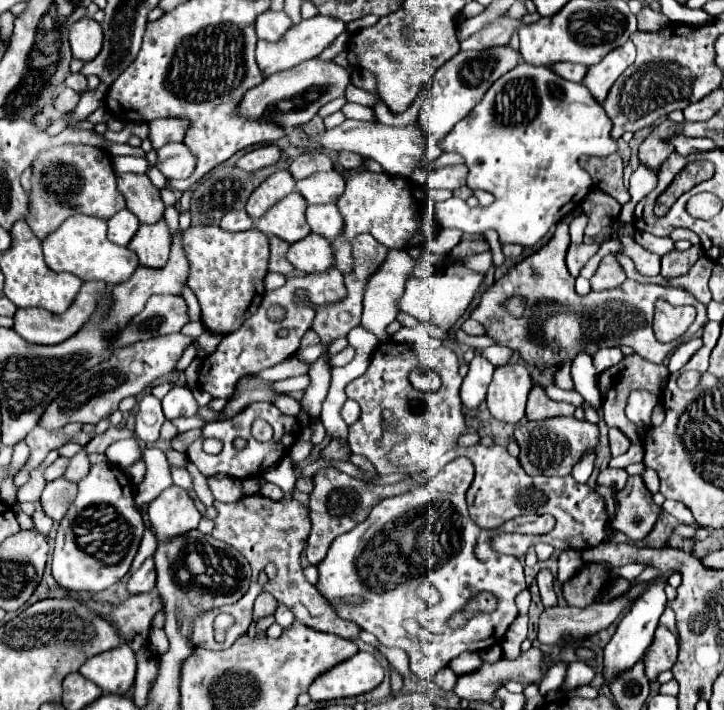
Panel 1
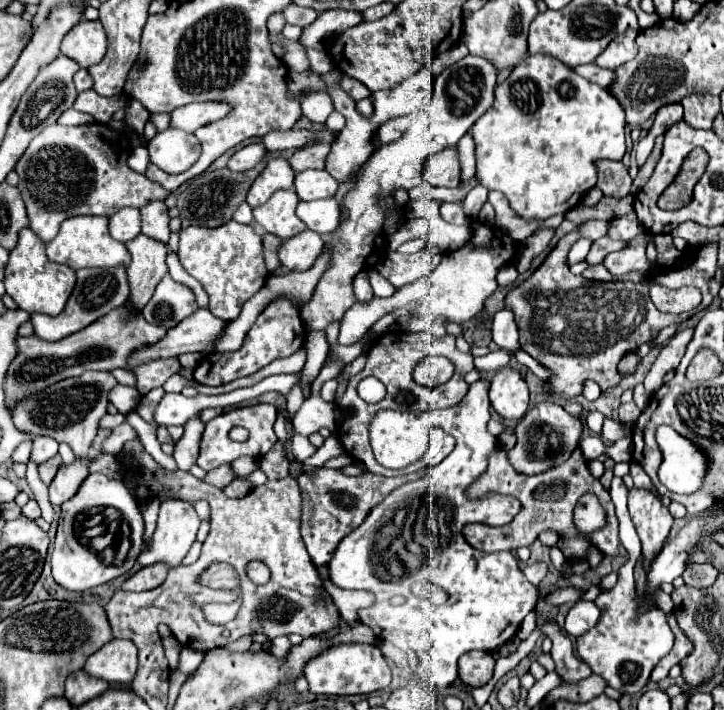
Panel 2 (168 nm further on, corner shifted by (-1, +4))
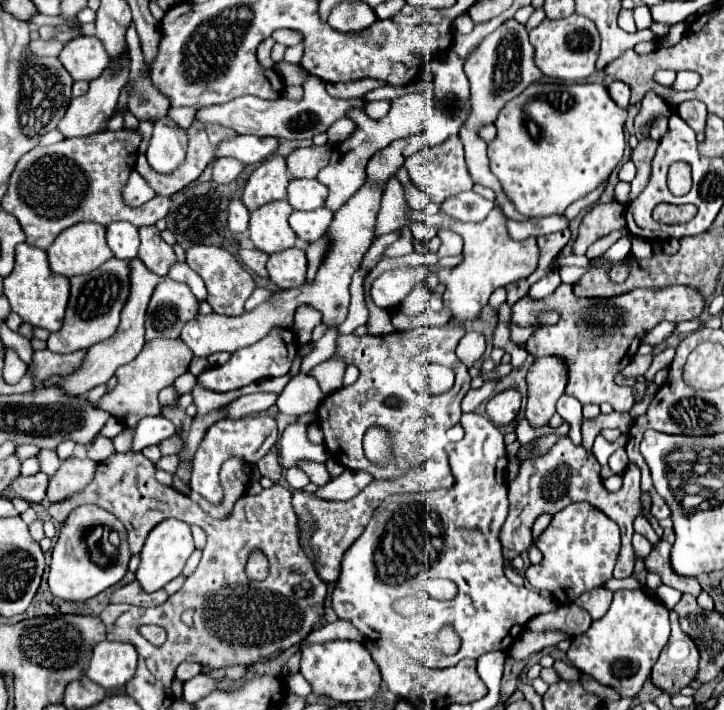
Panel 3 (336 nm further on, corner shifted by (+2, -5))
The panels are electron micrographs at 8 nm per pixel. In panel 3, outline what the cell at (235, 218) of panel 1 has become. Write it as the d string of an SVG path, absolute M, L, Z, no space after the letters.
M233 198L229 202L229 214L227 214L227 226L233 234L243 234L249 228L249 210L239 198Z

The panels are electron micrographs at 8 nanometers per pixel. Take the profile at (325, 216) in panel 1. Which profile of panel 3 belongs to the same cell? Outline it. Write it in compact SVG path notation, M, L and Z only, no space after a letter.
M317 208L311 212L293 212L289 216L289 224L303 242L315 242L327 232L331 218L333 218L331 210Z

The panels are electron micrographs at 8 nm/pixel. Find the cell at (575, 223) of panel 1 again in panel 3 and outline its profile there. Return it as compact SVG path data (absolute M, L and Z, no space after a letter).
M557 270L555 272L551 272L549 276L545 276L545 278L541 278L539 282L535 282L531 288L529 288L529 292L527 292L527 296L529 298L533 298L533 300L539 300L539 298L547 298L557 286L561 284L561 280L559 280L559 276L557 276Z

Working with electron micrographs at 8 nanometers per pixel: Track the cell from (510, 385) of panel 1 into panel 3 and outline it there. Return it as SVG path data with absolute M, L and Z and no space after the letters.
M505 390L495 394L487 404L487 414L495 424L511 424L521 410L521 392Z

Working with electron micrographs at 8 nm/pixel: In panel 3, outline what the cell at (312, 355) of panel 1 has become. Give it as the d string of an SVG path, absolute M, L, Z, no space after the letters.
M147 416L137 424L137 428L133 432L131 452L141 452L145 446L159 444L173 434L175 434L175 426L171 420L167 420L163 416Z

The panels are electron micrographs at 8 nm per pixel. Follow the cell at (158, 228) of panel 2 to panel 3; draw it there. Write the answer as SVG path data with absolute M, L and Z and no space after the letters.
M143 226L143 230L139 230L139 236L141 236L141 246L137 258L151 272L165 278L169 268L177 262L173 248L167 242L163 242L161 232L155 226Z

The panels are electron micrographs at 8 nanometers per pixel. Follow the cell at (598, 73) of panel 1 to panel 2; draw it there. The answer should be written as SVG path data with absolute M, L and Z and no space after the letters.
M636 31L624 33L622 37L616 37L604 51L602 55L598 55L596 65L602 69L618 69L620 65L624 65L626 61L632 61L638 55L638 47L636 47Z

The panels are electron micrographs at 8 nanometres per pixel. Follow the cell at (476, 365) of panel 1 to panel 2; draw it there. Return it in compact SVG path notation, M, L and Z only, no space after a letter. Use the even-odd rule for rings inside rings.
M486 377L478 379L470 385L466 397L450 407L450 409L415 412L415 411L380 411L370 425L370 443L374 457L380 465L390 469L402 469L410 463L424 457L428 449L428 431L432 427L442 427L456 439L454 451L438 465L434 465L426 477L406 483L394 489L380 505L376 505L364 523L346 535L330 563L330 579L334 585L342 589L366 589L376 595L376 603L368 609L360 609L358 617L364 625L368 625L376 633L375 644L381 650L392 672L390 686L395 686L395 680L400 680L406 687L412 679L426 679L434 687L444 689L456 679L456 661L460 655L472 649L494 651L502 641L508 641L516 635L522 619L540 599L538 589L530 585L524 577L518 559L510 551L502 553L482 553L474 549L466 537L462 535L464 525L468 523L486 523L492 527L510 523L522 509L520 501L514 497L490 497L490 501L468 501L464 489L486 469L486 455L494 447L498 447L498 439L486 431L486 423L490 419L490 401L488 401L490 383ZM394 529L406 529L404 535L396 535ZM431 582L448 591L448 601L444 605L434 605L430 593L423 589L425 583ZM416 589L422 589L422 597L416 595ZM384 639L384 640L383 640Z

